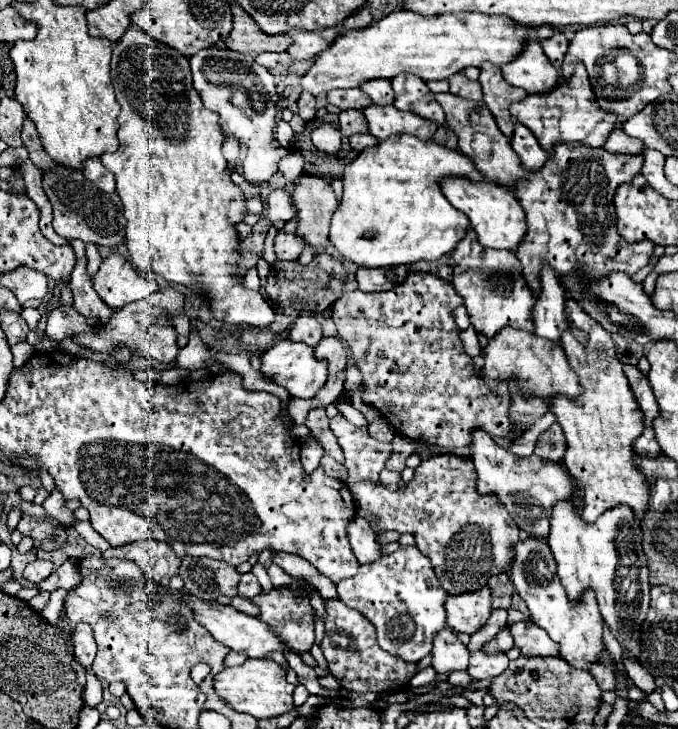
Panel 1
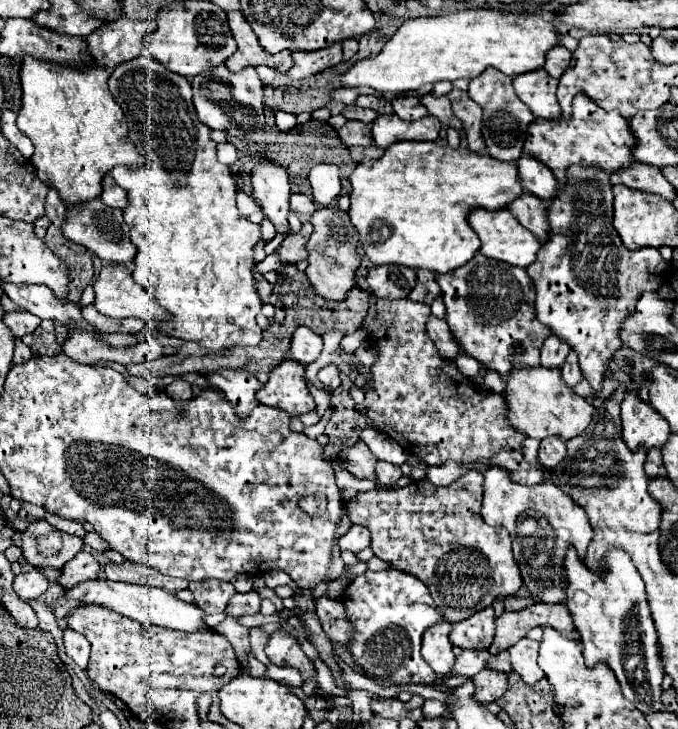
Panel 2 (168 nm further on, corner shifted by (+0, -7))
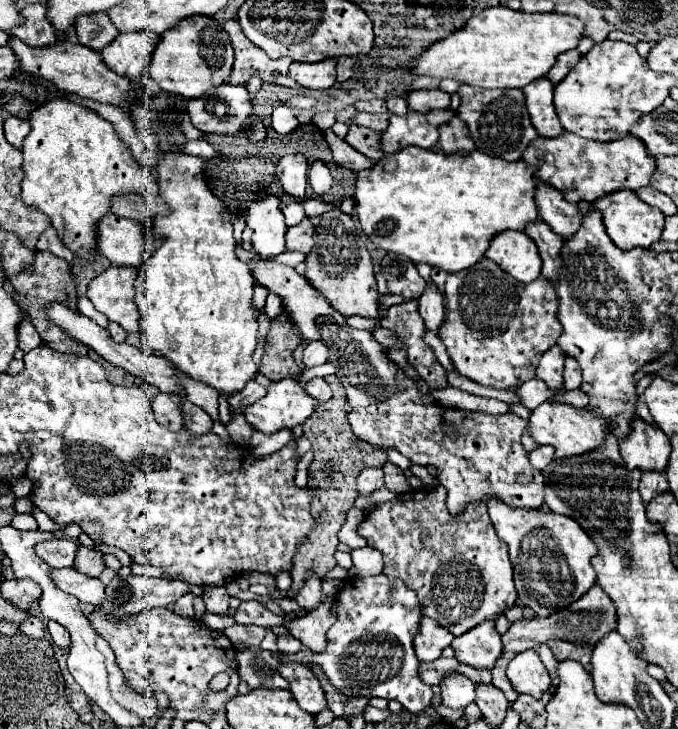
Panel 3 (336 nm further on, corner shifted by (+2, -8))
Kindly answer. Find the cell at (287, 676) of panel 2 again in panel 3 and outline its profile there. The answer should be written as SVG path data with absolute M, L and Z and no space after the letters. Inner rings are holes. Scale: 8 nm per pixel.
M248 646L248 650L236 654L238 674L248 682L248 688L288 688L278 672L278 660L272 652L258 646Z

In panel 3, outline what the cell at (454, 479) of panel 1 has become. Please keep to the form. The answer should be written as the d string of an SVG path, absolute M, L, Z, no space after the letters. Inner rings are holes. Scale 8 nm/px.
M436 486L430 492L408 492L398 500L380 504L364 514L358 524L358 534L366 538L370 548L376 548L384 556L384 574L404 580L420 596L424 616L434 618L448 628L454 636L460 636L476 624L502 614L516 602L516 588L512 578L512 564L508 558L508 546L496 536L492 522L488 520L484 502L470 502L464 512L452 516L446 508L446 488Z

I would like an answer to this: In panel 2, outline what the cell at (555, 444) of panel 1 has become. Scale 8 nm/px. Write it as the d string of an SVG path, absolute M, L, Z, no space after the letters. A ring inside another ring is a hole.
M550 437L542 441L538 451L538 463L544 469L554 469L564 457L566 457L566 443L562 443L558 437Z

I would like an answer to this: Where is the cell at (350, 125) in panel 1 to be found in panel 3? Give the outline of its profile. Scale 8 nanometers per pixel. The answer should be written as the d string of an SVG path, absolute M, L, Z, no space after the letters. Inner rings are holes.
M352 124L346 138L344 138L352 148L356 148L358 152L362 152L364 156L368 156L370 160L378 162L384 154L380 152L380 134L378 132L372 132L370 128L364 128L364 126L356 126Z

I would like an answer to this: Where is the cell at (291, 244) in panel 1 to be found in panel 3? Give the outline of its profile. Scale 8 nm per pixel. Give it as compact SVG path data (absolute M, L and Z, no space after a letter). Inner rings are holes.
M304 218L300 224L288 228L286 250L296 250L302 254L308 254L312 248L312 232L314 232L314 226L308 218Z

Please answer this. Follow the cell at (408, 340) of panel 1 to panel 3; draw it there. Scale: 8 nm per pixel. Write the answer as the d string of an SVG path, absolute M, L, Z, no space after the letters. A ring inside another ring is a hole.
M398 368L396 374L396 392L382 402L370 404L368 408L354 408L348 414L350 426L356 436L370 442L376 448L394 446L414 464L432 464L436 468L436 478L448 490L448 510L452 514L464 510L472 500L488 500L492 496L504 500L506 504L520 508L540 508L544 502L544 476L540 470L532 468L528 454L520 444L520 436L526 430L526 420L506 412L506 414L486 414L474 410L444 408L438 404L432 394L422 394L416 378L408 378L404 368Z

